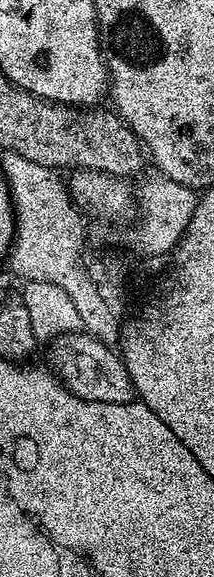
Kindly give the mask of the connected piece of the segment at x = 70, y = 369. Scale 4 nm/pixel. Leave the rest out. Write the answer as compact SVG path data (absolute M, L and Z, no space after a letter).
M69 331L51 338L48 349L50 368L74 395L94 403L127 405L136 397L136 388L124 366L124 358L113 346L85 331Z

